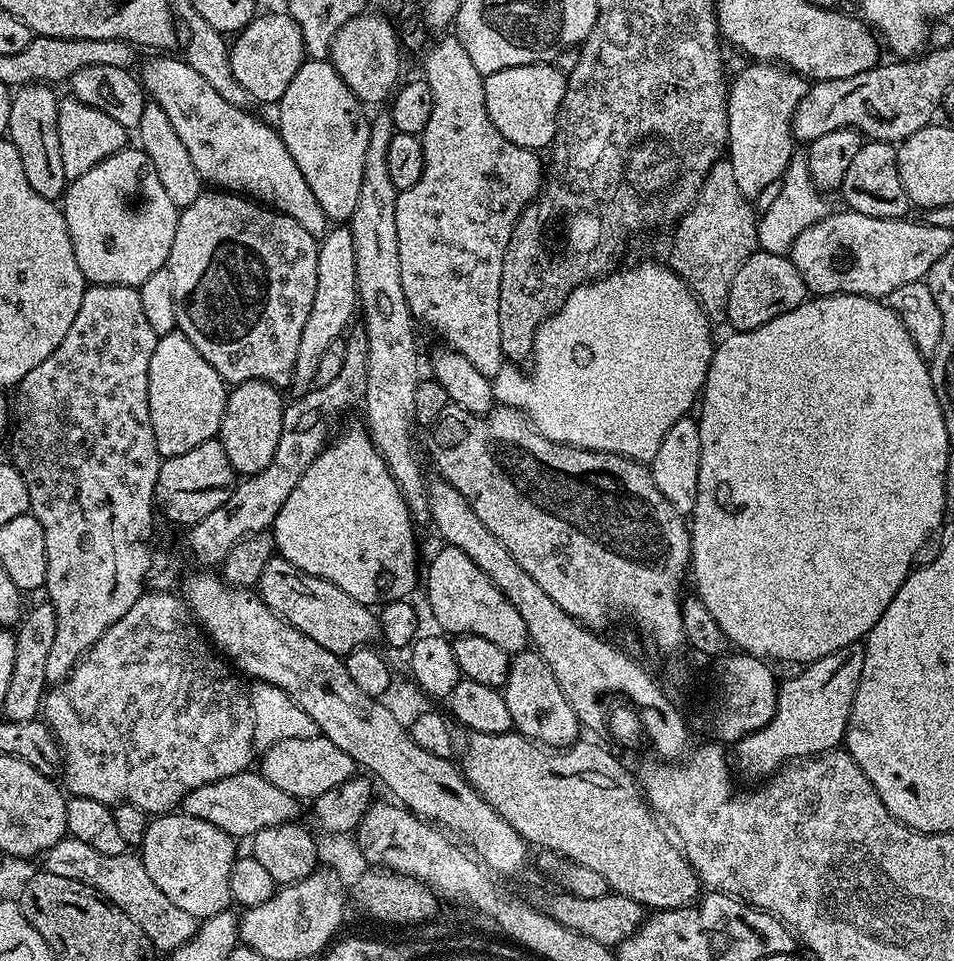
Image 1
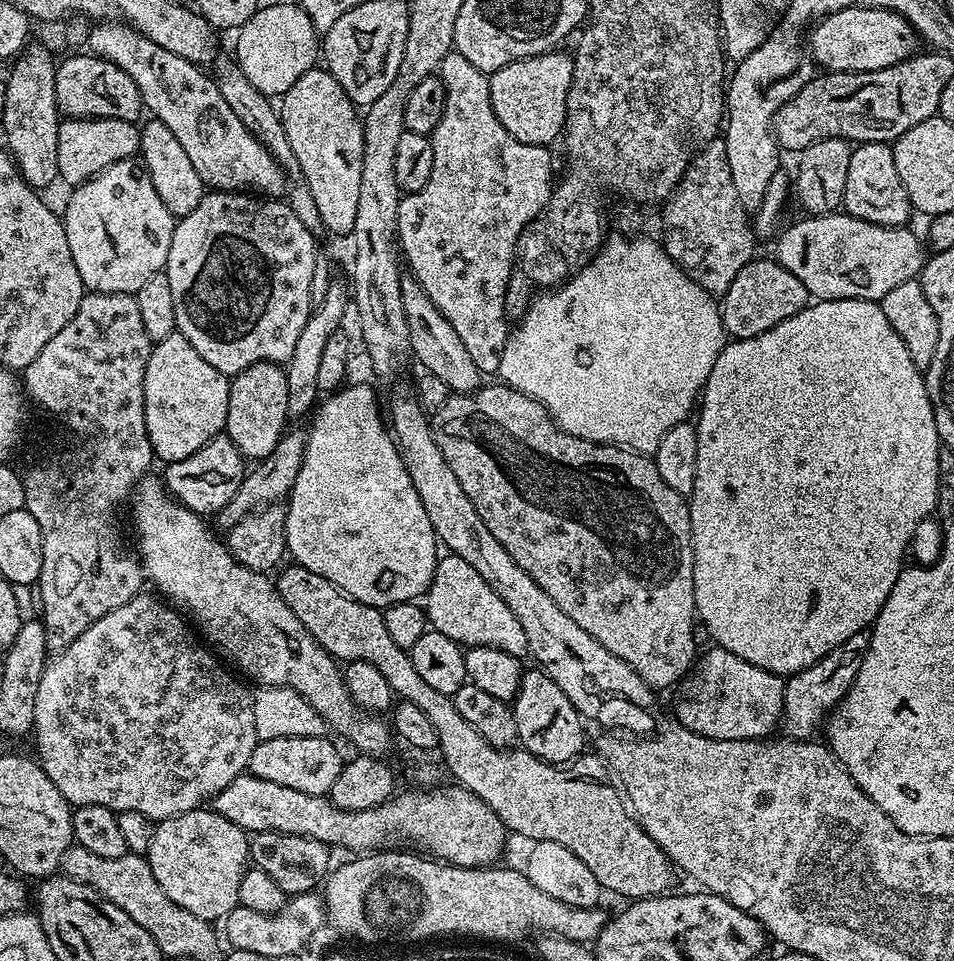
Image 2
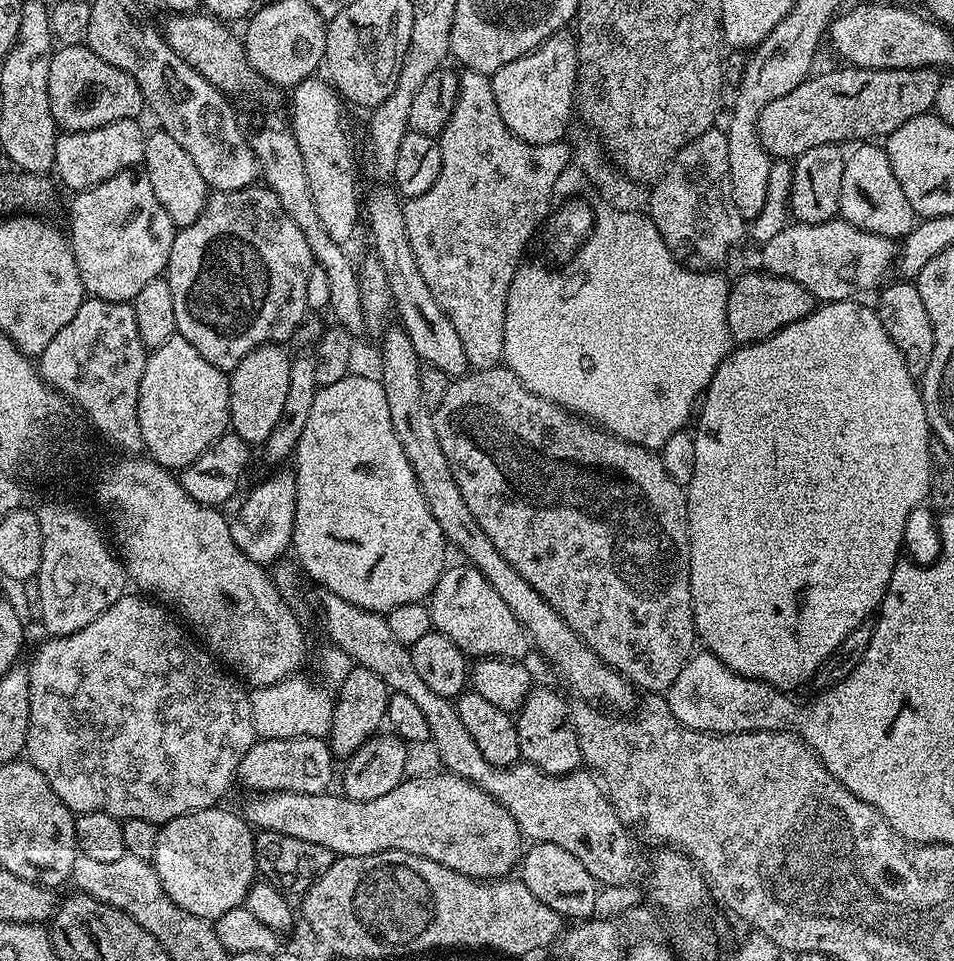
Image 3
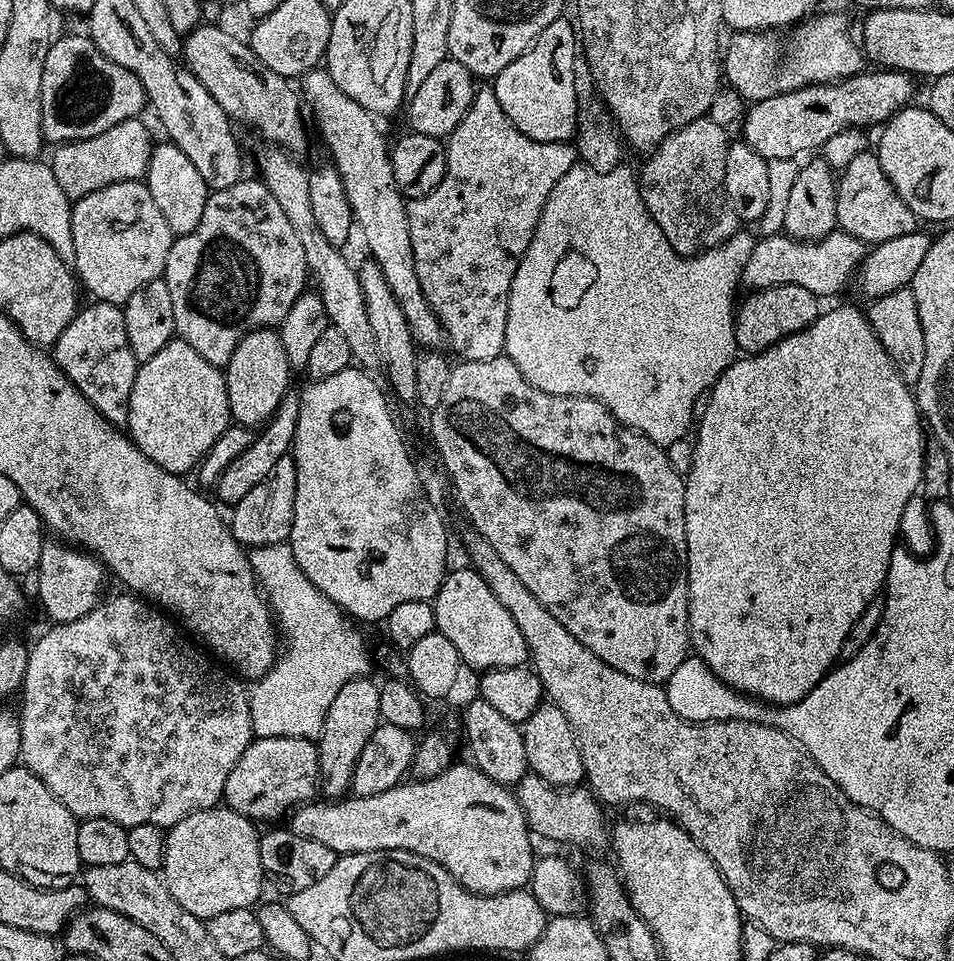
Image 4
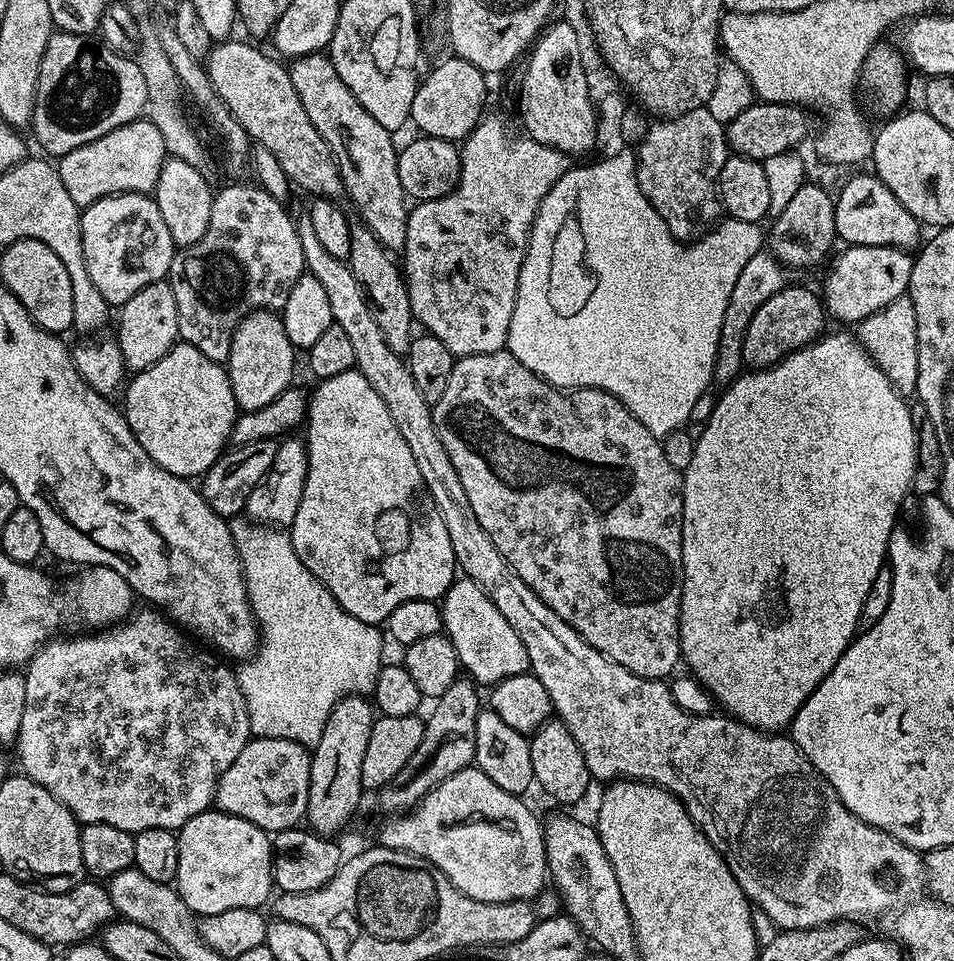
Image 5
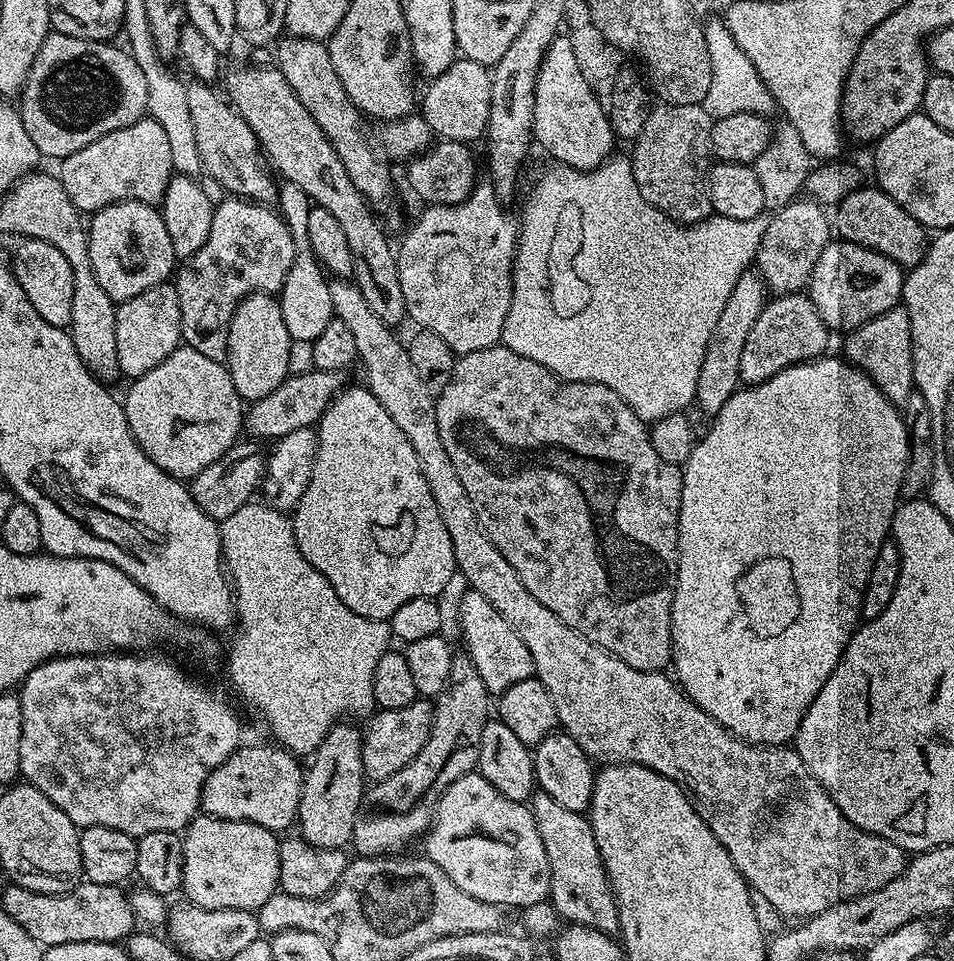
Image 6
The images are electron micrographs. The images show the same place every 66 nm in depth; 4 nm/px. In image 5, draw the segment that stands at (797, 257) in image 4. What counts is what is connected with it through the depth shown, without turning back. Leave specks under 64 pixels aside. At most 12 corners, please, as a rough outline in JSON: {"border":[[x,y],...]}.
{"border":[[754,254],[722,314],[715,379],[741,375],[754,310],[786,287],[785,265]]}

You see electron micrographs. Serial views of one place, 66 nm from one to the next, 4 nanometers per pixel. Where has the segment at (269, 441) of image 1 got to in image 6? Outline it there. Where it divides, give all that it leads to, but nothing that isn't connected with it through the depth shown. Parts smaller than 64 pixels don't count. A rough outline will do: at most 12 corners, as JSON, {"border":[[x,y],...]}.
{"border":[[251,292],[234,310],[226,367],[241,401],[290,373],[280,301]]}

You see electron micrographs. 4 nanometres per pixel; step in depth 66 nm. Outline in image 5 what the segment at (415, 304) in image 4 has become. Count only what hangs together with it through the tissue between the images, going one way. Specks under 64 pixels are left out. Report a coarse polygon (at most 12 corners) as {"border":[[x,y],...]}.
{"border":[[311,52],[288,73],[343,195],[390,253],[410,204],[393,133]]}

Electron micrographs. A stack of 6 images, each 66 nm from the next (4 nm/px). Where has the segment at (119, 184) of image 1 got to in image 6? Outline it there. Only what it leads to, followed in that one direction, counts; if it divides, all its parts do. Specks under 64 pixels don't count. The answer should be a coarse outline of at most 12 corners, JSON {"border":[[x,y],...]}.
{"border":[[123,200],[87,225],[112,300],[165,283],[178,264],[163,215]]}

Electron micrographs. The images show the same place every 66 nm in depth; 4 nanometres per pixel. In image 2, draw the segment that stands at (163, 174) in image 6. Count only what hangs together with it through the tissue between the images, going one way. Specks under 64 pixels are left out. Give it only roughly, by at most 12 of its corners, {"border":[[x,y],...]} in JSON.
{"border":[[64,118],[59,179],[84,184],[140,150],[118,118]]}

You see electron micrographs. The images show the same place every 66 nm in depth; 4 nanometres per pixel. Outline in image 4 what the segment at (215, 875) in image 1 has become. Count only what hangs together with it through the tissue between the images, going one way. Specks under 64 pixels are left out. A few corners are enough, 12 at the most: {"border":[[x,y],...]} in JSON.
{"border":[[234,809],[167,829],[162,875],[205,922],[266,888],[261,833]]}

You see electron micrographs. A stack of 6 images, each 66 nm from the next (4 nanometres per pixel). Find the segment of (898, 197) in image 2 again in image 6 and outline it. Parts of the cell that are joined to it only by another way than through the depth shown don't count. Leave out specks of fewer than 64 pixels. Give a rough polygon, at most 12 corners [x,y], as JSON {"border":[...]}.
{"border":[[863,186],[834,208],[843,239],[911,266],[929,237],[894,198]]}

